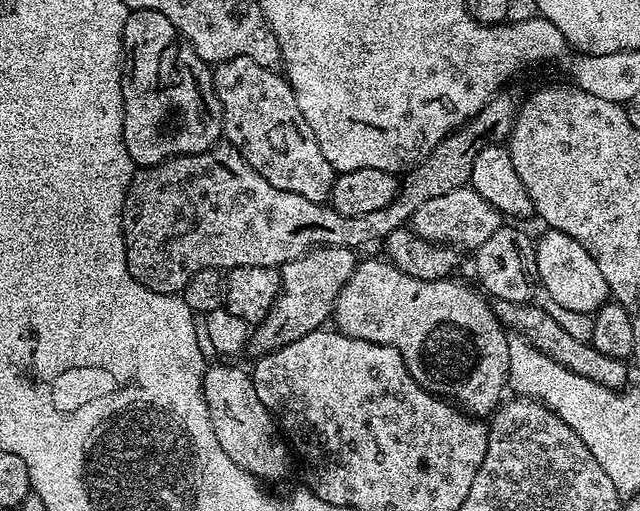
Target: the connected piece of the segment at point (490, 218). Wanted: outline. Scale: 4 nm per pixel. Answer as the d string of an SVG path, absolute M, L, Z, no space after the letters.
M469 187L448 191L448 195L439 195L437 199L428 199L428 203L416 207L408 222L416 235L437 241L439 245L453 245L462 251L477 251L484 239L491 237L503 224L504 218L498 209Z

